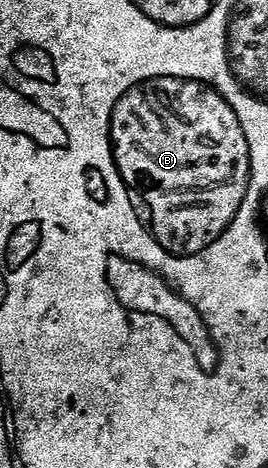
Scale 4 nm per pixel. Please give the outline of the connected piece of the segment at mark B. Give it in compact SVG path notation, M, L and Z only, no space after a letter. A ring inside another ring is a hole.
M153 77L152 79L140 79L140 83L136 83L136 87L129 89L127 93L120 99L116 99L116 103L112 103L112 111L109 112L109 118L107 120L107 134L108 134L108 148L110 148L111 164L113 166L114 173L118 178L118 183L123 184L122 193L125 193L125 202L129 204L129 209L136 219L140 220L140 227L143 228L146 233L146 237L150 238L150 241L154 241L155 245L158 245L160 249L165 251L168 249L174 249L174 251L195 251L201 249L206 245L210 238L217 236L221 232L222 225L225 224L226 220L230 220L233 216L234 209L240 209L240 205L244 201L245 193L248 191L249 179L250 179L250 148L248 143L244 139L244 127L240 127L240 119L236 119L236 111L232 111L232 107L228 107L228 103L220 94L211 89L210 86L200 83L199 81L193 81L192 79L180 79L179 77Z

